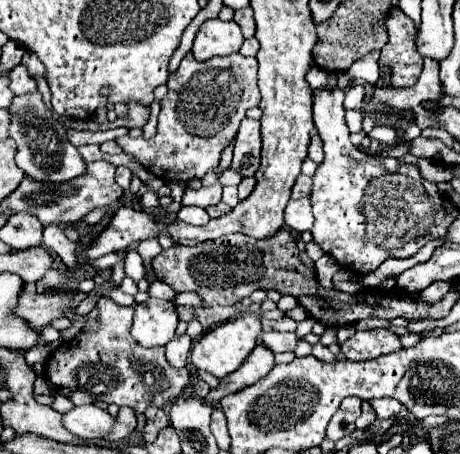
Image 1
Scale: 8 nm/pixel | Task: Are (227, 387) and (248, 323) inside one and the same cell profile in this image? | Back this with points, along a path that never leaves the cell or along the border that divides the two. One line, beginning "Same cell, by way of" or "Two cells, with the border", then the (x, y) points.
Two cells, with the border (221, 379), (231, 374), (231, 372), (238, 370), (244, 364), (247, 356), (251, 355), (251, 352), (258, 343)

